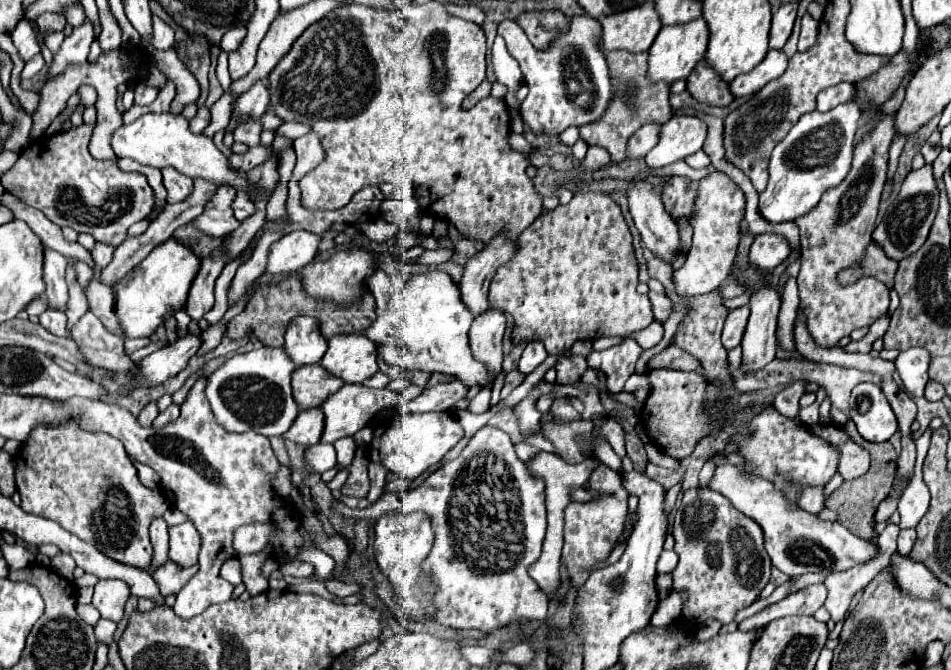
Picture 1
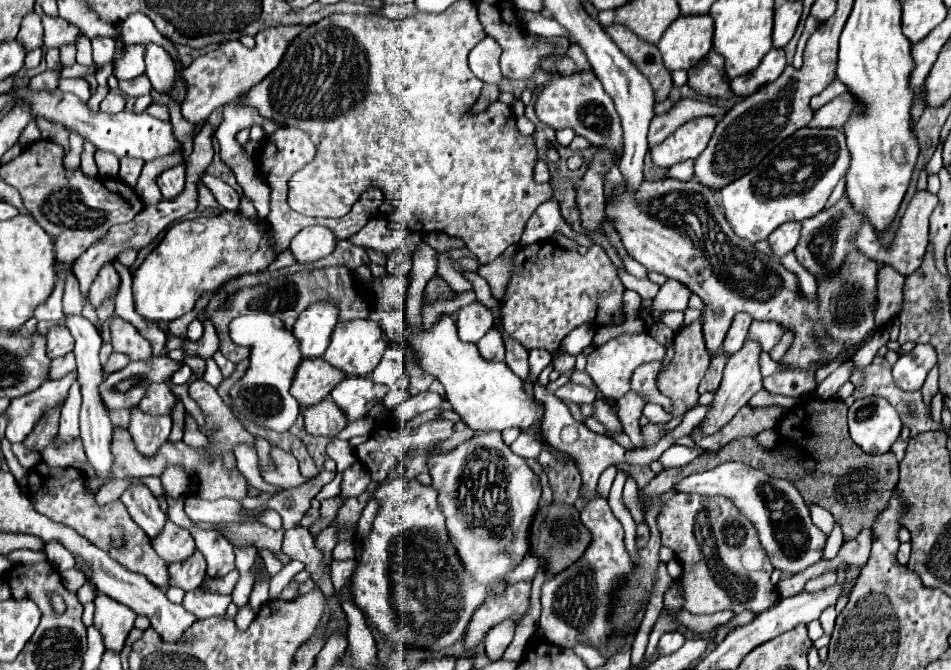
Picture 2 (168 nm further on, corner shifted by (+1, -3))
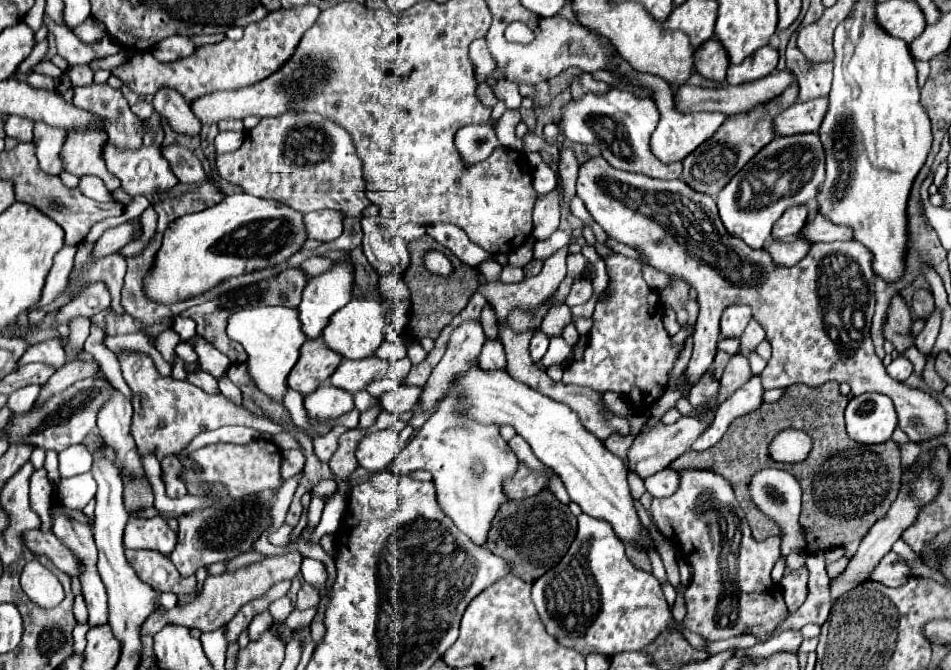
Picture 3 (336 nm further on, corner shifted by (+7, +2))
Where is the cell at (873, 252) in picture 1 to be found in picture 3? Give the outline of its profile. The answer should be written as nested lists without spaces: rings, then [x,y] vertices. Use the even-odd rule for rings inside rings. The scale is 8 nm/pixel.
[[[894,296],[894,300],[890,302],[886,324],[884,324],[884,336],[886,336],[886,340],[894,342],[896,352],[900,352],[900,354],[906,348],[914,346],[914,336],[912,336],[910,328],[912,328],[910,310],[908,310],[906,302],[902,300],[902,296]]]

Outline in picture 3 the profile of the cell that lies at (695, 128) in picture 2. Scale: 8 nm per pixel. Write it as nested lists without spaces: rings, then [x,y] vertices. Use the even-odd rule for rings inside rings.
[[[616,56],[616,60],[618,60],[618,64],[622,66],[622,70],[630,72],[632,76],[640,78],[642,84],[646,84],[648,88],[654,88],[654,90],[656,90],[654,100],[656,100],[656,106],[658,106],[658,110],[660,110],[660,122],[658,122],[658,128],[656,128],[654,134],[652,134],[652,144],[650,144],[650,146],[652,146],[654,156],[656,156],[660,162],[670,164],[670,162],[676,162],[676,160],[684,160],[684,158],[686,158],[690,152],[694,152],[702,142],[706,142],[708,138],[712,138],[712,136],[716,134],[716,130],[728,120],[728,116],[722,114],[722,112],[694,112],[694,114],[682,114],[682,112],[678,112],[678,110],[674,108],[674,104],[672,104],[672,88],[670,88],[666,82],[660,82],[660,80],[654,78],[654,76],[640,76],[640,74],[632,72],[632,68],[630,68],[620,56]]]

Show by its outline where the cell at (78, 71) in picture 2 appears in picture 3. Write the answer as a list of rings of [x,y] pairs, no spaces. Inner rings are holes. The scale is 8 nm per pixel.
[[[28,74],[28,86],[32,88],[40,88],[40,90],[54,90],[54,78],[50,76],[42,76],[42,74]]]

